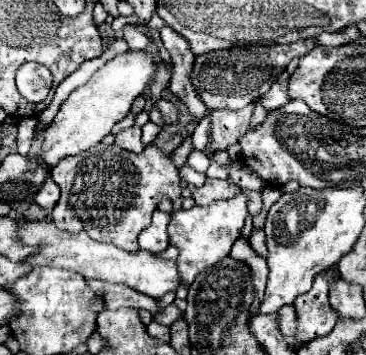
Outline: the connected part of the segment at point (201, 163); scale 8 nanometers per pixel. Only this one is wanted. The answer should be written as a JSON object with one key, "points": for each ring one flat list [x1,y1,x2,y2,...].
{"points":[[192,150,188,156,188,166,192,166,196,172,206,172,210,166,210,156,202,150]]}

